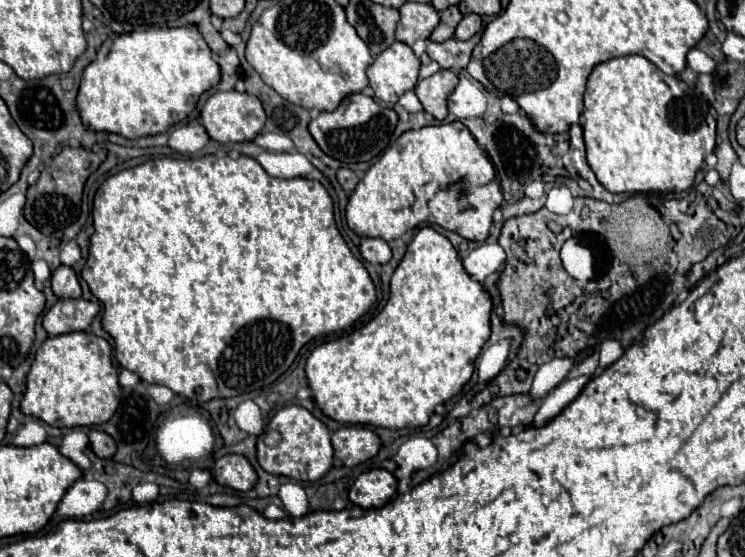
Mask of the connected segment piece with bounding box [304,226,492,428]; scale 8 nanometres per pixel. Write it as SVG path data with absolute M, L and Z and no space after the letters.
M424 226L412 238L406 254L390 280L390 298L384 310L360 330L320 344L306 360L306 378L318 408L342 424L416 428L428 424L436 404L456 396L472 378L474 362L490 338L490 296L472 280L452 244L432 226Z

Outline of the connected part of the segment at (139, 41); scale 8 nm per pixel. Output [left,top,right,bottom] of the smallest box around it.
[76,27,220,138]

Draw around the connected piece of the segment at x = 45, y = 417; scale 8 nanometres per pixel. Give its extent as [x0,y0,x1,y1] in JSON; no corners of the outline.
[20,332,120,428]

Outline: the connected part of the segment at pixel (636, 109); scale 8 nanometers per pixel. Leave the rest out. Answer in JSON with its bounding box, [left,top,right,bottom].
[582,56,716,194]

